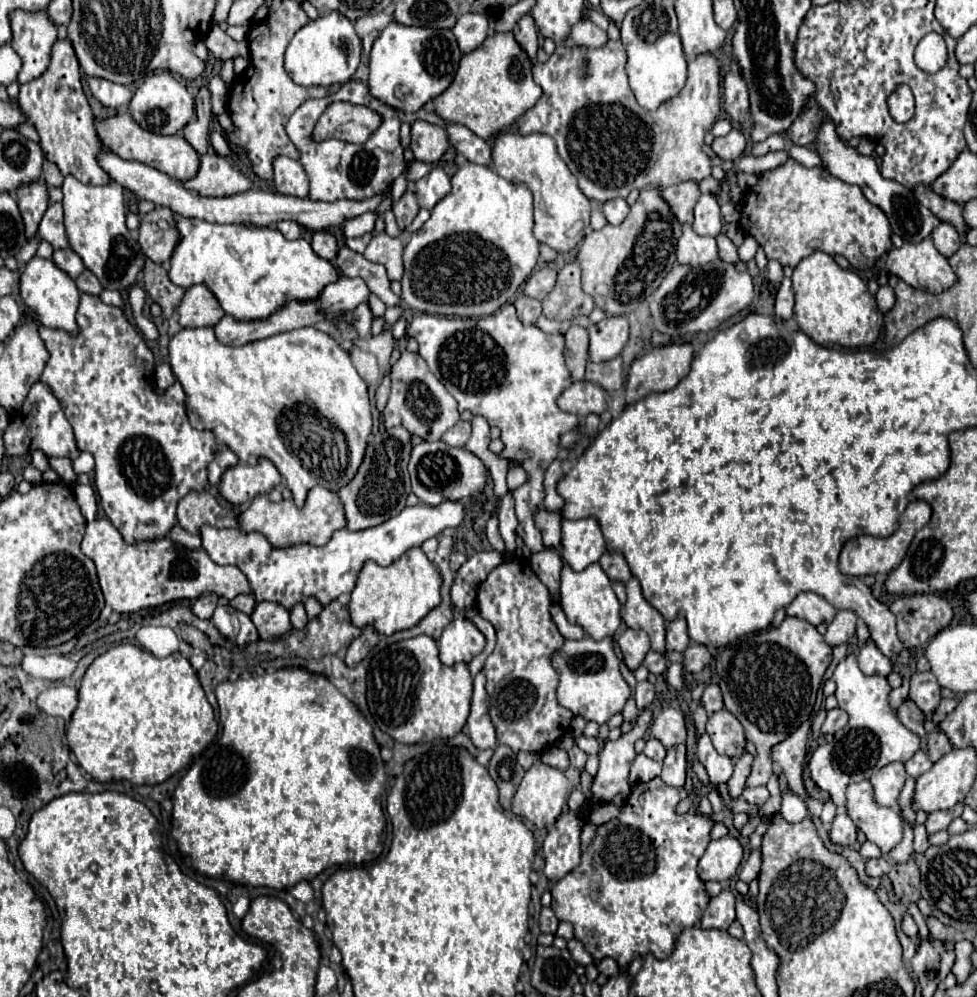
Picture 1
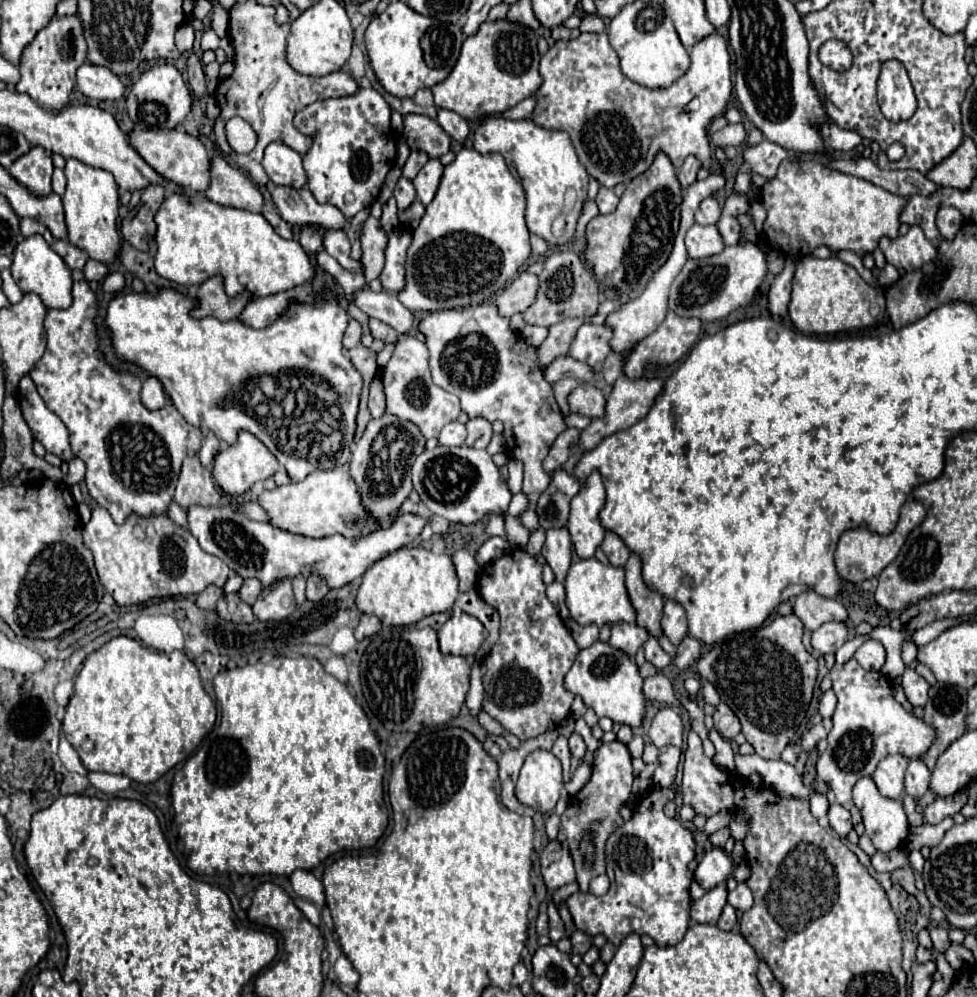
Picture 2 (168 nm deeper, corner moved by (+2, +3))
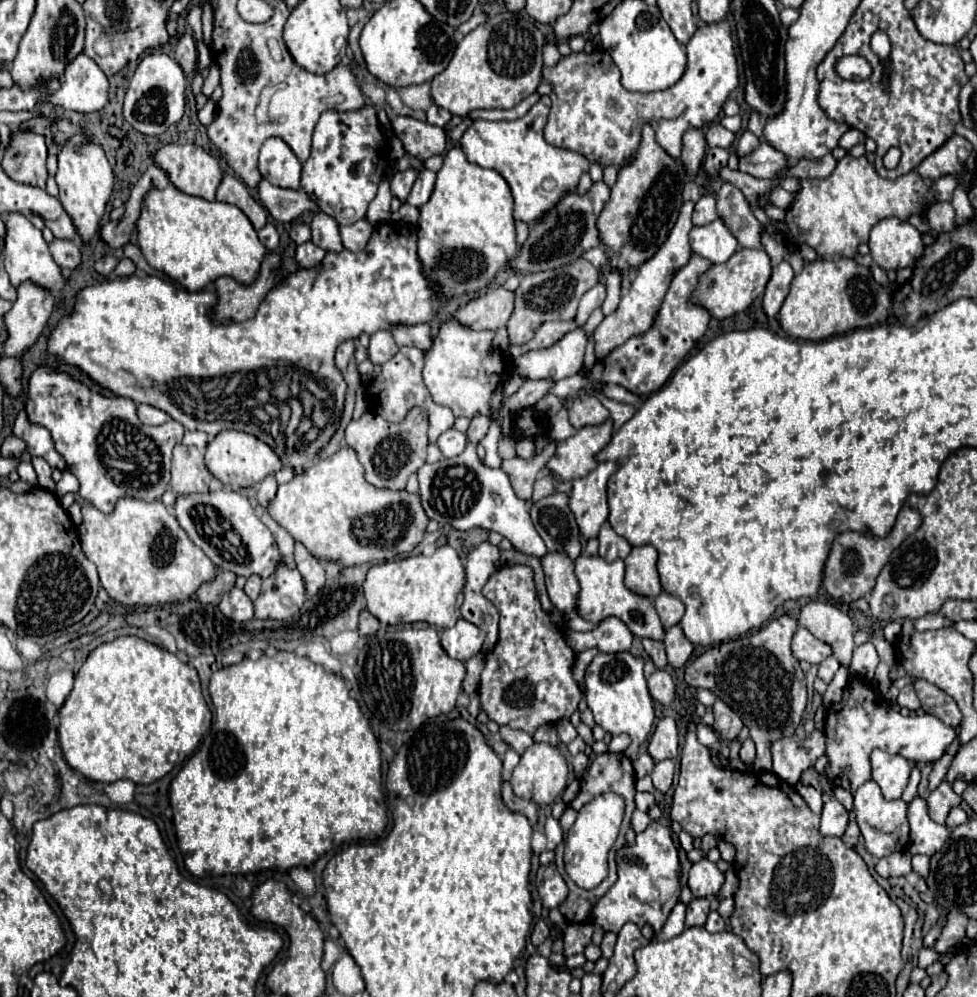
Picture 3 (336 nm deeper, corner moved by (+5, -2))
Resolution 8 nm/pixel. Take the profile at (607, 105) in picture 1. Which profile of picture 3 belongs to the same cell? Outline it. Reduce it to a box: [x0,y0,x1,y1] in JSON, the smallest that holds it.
[542,21,738,167]

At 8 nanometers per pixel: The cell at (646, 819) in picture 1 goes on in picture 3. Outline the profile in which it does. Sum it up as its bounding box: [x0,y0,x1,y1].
[592,821,680,933]

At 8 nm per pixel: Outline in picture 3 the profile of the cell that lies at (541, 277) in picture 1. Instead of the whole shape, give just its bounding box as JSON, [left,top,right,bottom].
[454,287,514,329]

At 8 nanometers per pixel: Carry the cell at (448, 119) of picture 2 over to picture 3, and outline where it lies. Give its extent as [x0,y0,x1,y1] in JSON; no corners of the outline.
[428,105,452,127]

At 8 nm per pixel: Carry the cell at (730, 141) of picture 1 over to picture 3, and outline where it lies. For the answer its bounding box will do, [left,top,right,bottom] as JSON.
[706,123,734,149]

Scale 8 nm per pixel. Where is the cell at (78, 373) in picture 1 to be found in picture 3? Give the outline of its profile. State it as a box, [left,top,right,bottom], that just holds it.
[26,365,184,513]

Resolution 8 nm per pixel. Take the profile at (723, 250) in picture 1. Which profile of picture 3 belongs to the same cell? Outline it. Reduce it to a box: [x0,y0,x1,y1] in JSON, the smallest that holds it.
[716,183,762,249]

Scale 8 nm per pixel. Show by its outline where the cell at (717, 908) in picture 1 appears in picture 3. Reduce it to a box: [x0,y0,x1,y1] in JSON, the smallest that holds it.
[686,897,710,927]

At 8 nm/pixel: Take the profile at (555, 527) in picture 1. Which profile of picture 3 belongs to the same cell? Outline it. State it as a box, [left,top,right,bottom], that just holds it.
[542,551,596,631]

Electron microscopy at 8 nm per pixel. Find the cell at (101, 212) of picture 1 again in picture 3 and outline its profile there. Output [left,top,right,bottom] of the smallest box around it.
[56,137,114,243]

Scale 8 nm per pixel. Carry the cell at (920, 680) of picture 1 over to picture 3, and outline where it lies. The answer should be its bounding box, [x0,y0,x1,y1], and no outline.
[898,683,920,711]

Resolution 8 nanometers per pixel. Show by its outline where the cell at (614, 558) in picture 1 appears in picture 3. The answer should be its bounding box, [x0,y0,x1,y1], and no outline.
[598,523,632,561]

